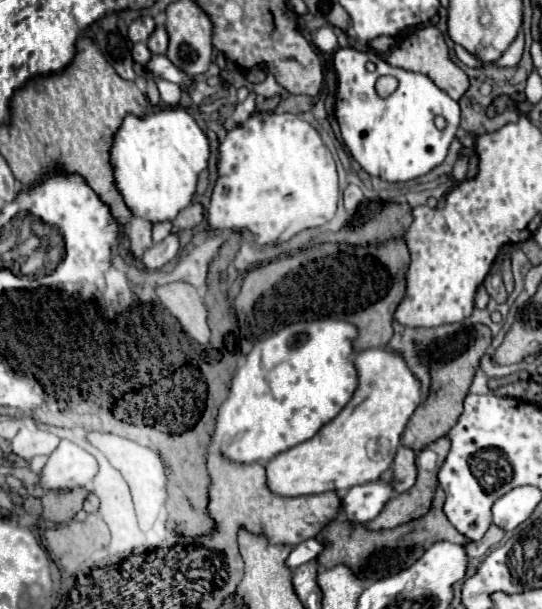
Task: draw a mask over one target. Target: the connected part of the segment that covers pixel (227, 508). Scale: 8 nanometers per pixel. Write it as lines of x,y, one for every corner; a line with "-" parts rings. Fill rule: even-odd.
213,444
207,448
207,472
211,480
207,512
213,520
213,530
211,534
201,534
197,538
175,536
175,542
177,544
201,542
207,548
221,550
227,556
227,562
231,562
231,576
233,576
233,552
237,550
235,542
241,526
251,534
265,536
271,544
295,546
303,540
315,538
321,526
325,526
325,522
331,522
339,514
341,500
337,498
335,492
323,492
323,494
299,496
299,498
277,496
265,486
263,464
233,464
221,458
221,452

